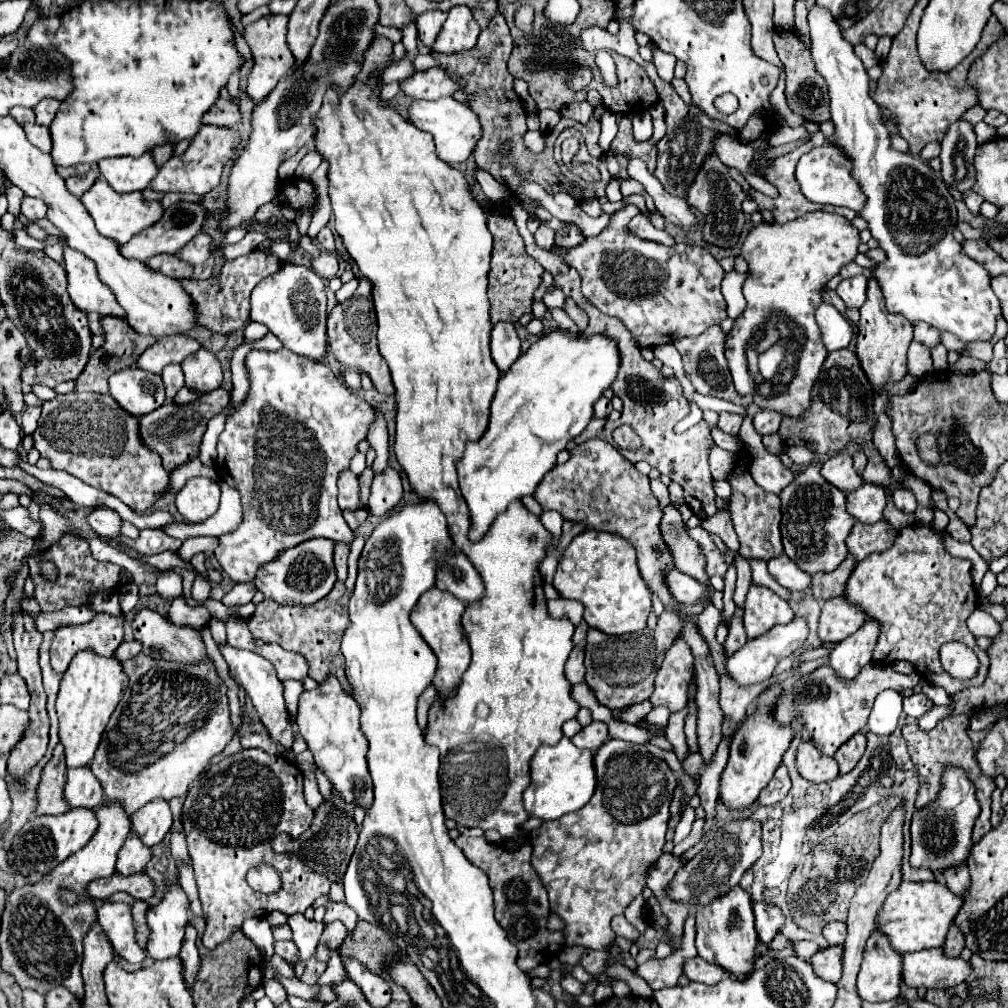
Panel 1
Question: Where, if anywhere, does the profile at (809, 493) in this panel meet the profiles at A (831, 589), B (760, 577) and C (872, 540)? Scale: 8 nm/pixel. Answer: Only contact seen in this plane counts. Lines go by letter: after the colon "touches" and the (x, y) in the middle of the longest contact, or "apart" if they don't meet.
A: touches (830, 571)
B: apart
C: touches (847, 538)

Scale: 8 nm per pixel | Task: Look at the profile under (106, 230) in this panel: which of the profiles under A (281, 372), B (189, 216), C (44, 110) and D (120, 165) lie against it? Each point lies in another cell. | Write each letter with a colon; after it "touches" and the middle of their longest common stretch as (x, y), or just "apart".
A: apart
B: touches (144, 228)
C: apart
D: touches (118, 191)

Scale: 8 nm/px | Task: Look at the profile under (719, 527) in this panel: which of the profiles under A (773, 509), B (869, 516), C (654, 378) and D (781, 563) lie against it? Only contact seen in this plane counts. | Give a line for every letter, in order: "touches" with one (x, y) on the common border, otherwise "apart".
A: touches (733, 526)
B: apart
C: touches (711, 516)
D: apart

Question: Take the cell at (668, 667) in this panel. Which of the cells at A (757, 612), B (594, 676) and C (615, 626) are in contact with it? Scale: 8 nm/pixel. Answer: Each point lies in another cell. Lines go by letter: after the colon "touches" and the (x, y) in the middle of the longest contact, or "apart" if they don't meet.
A: apart
B: touches (660, 665)
C: apart

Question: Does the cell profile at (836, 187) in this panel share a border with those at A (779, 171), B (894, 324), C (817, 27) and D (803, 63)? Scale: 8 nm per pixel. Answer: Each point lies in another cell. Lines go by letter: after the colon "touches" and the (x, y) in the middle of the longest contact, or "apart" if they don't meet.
A: touches (814, 201)
B: apart
C: touches (852, 174)
D: apart

